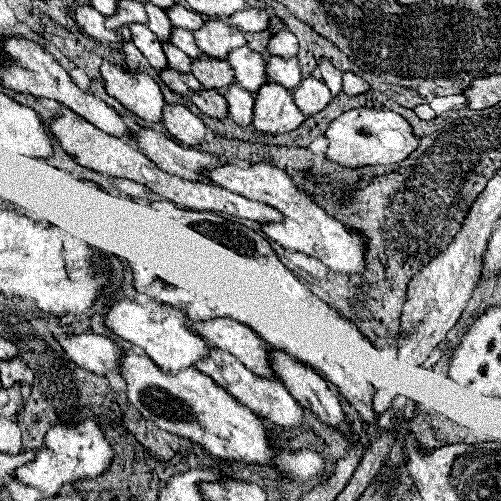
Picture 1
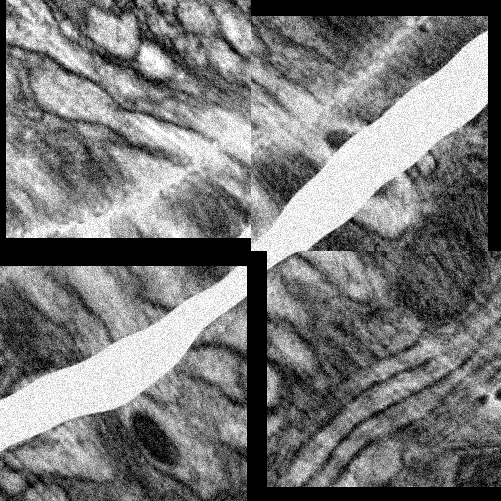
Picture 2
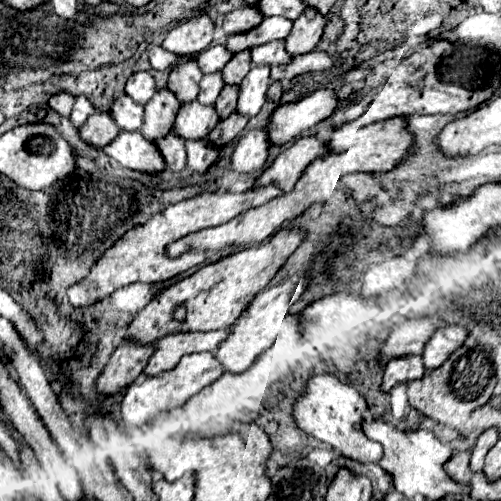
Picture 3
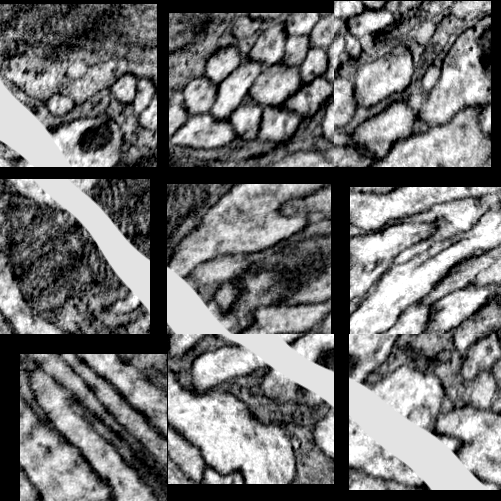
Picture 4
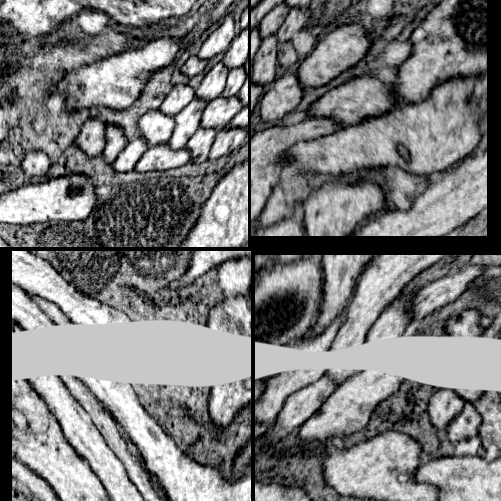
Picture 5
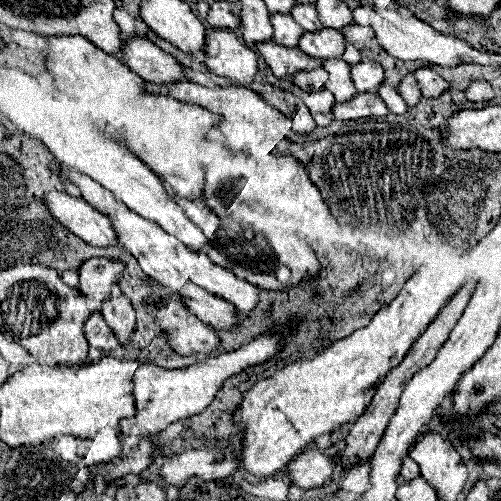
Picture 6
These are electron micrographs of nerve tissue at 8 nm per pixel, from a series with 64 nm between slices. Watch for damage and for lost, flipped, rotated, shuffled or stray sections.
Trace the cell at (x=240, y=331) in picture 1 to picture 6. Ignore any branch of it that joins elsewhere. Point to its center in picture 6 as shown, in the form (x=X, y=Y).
(x=217, y=280)

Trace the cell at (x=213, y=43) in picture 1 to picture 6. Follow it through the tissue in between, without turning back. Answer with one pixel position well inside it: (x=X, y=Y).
(x=331, y=12)

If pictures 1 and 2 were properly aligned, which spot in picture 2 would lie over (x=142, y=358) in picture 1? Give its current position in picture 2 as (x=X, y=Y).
(x=109, y=330)

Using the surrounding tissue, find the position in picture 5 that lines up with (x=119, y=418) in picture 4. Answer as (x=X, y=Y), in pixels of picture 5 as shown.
(x=147, y=477)

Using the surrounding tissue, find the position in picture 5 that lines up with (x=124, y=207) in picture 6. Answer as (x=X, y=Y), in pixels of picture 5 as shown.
(x=418, y=279)

